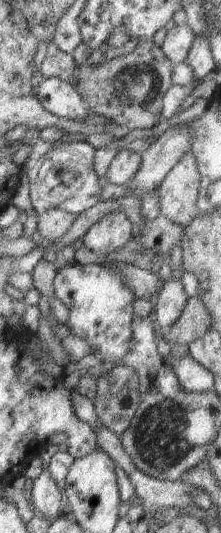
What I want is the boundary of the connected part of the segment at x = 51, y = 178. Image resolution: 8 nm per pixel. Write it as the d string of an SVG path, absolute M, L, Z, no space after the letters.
M85 141L59 142L38 160L29 163L25 171L29 176L30 201L37 213L60 208L79 215L101 200L103 190L94 169L94 152L95 149Z

